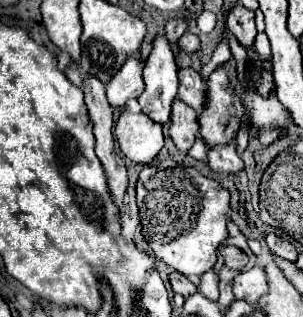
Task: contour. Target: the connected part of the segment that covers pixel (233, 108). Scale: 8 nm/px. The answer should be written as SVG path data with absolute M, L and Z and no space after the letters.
M216 69L208 79L204 111L198 115L200 137L208 149L236 141L240 117L244 109L236 99L234 89L222 69Z

